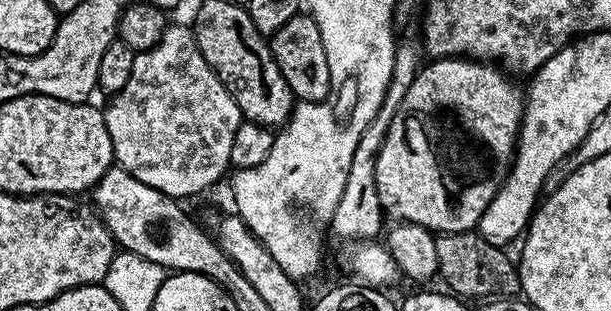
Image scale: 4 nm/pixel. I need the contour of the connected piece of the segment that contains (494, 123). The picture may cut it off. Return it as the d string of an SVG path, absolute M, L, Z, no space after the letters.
M439 57L423 64L422 68L418 70L416 79L412 79L412 87L408 87L408 95L404 95L404 103L400 103L396 115L392 115L388 135L384 135L384 143L380 147L376 159L376 191L380 195L382 212L387 218L394 217L390 219L395 222L416 223L420 227L429 229L435 235L468 232L477 226L488 207L488 203L492 203L496 191L502 186L506 174L510 172L510 163L514 160L518 128L522 126L524 93L521 88L518 90L518 85L513 80L517 81L513 76L507 75L501 68L495 67L493 64L465 57Z

